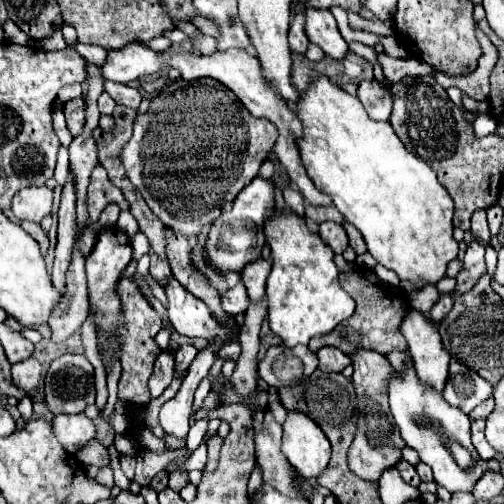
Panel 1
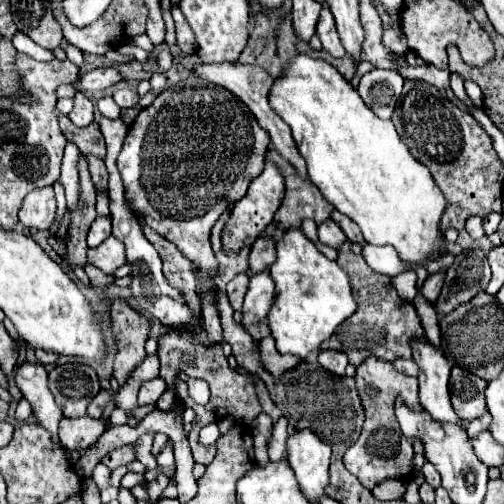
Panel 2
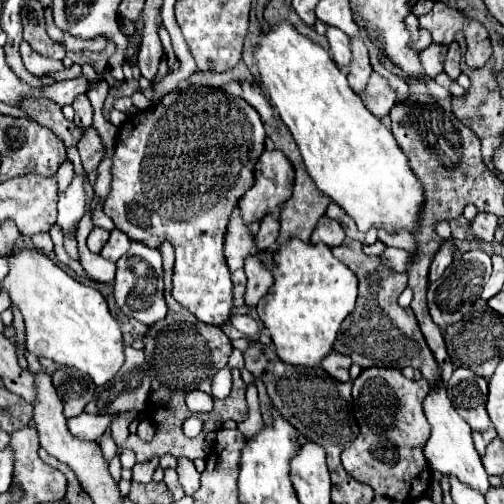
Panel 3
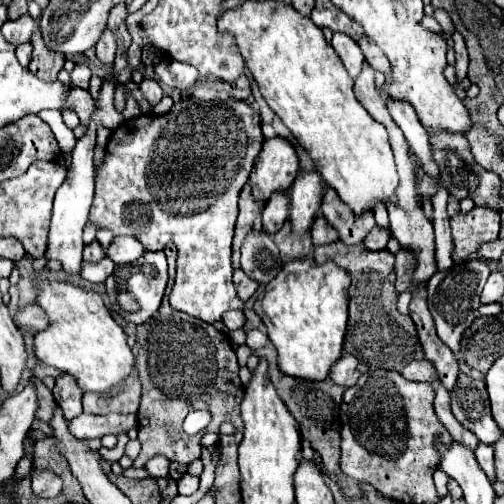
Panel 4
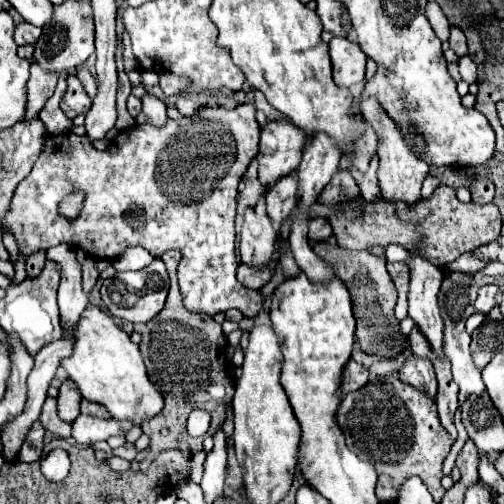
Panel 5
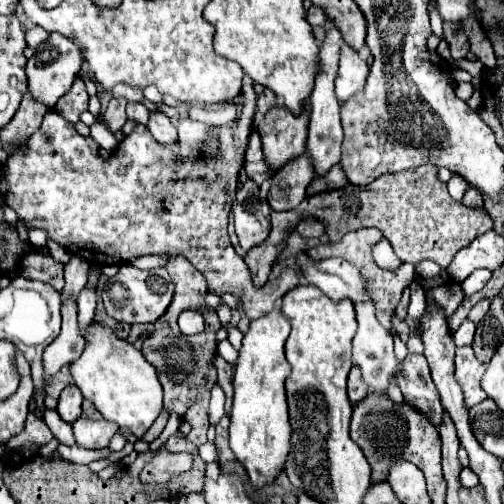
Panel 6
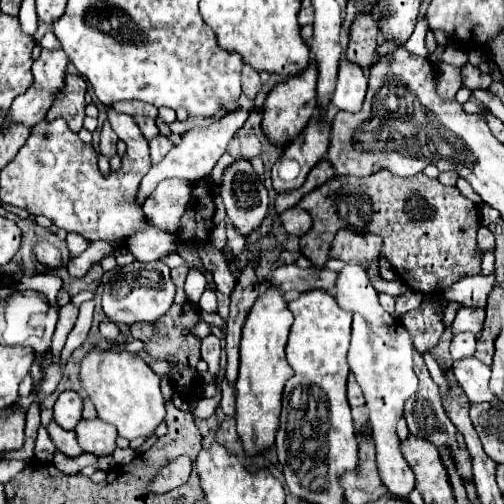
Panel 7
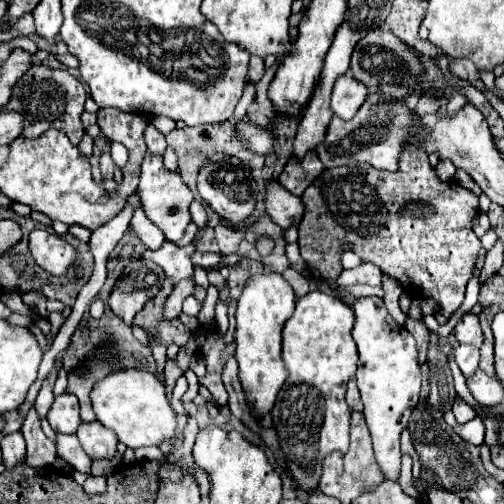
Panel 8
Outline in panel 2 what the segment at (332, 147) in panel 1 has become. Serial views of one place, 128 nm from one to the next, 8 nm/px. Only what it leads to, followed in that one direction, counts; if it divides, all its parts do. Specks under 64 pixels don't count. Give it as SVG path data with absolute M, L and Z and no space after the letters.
M298 54L290 58L290 64L276 78L270 92L270 106L290 126L294 142L306 160L308 178L326 196L334 208L352 218L368 244L390 244L398 250L402 260L422 264L426 256L440 256L444 250L444 238L438 222L444 212L446 200L436 188L428 168L412 158L406 144L400 140L390 120L380 120L360 98L360 94L344 80L344 76L320 58Z

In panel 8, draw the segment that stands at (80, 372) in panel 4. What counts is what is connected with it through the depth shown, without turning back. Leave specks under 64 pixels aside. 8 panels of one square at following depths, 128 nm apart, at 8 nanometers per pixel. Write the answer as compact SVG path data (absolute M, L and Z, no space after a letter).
M130 368L124 372L114 372L94 384L90 398L98 422L114 430L118 440L132 450L144 446L160 446L164 442L172 442L176 436L176 412L172 410L172 404L166 398L164 384L150 372Z

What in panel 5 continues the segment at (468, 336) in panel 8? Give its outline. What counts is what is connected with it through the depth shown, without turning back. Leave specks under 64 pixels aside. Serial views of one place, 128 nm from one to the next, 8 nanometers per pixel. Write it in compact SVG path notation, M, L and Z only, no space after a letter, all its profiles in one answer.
M482 286L480 292L478 292L478 298L474 302L474 308L476 312L482 312L482 314L488 314L494 306L496 306L496 296L498 296L498 288L496 286Z

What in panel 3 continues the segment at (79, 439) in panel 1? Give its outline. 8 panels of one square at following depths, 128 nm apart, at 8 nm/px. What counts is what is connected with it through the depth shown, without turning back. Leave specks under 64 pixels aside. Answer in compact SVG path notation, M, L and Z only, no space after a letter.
M80 414L68 420L68 428L76 438L82 440L94 440L98 442L106 430L110 428L112 420L116 418L116 414L104 414L104 416L94 416L94 414Z

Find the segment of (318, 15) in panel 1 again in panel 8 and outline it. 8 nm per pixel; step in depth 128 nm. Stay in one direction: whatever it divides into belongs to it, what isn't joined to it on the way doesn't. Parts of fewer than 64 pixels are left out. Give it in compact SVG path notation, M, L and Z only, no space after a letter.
M340 76L334 84L330 108L334 116L340 116L342 120L352 120L354 114L360 110L360 106L366 100L366 86L356 82L352 76Z

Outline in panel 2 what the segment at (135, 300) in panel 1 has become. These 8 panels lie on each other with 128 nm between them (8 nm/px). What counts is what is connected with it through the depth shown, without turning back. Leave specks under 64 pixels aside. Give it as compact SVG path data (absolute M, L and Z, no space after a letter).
M122 300L112 302L112 322L114 322L114 338L118 342L118 356L114 362L114 378L118 384L124 384L128 372L136 368L146 352L144 342L148 338L148 320L134 312Z

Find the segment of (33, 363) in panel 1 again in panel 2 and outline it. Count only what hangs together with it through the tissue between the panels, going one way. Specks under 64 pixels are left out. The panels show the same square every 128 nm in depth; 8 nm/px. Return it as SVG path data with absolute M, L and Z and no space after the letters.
M24 362L18 372L16 372L16 386L20 388L20 392L24 394L24 398L30 402L32 406L32 412L38 420L40 426L44 426L50 434L52 434L52 442L54 444L60 444L58 440L58 424L60 424L60 406L54 402L54 396L48 388L48 372L44 370L44 366L40 362L36 364L30 364L30 362Z

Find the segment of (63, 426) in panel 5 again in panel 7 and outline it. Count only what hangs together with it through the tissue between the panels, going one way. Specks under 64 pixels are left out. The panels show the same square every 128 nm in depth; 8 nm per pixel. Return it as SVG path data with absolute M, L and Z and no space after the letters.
M54 420L48 426L48 434L50 434L52 442L56 444L56 450L60 450L62 454L66 454L66 456L80 456L82 454L82 448L76 442L76 434L60 428Z

